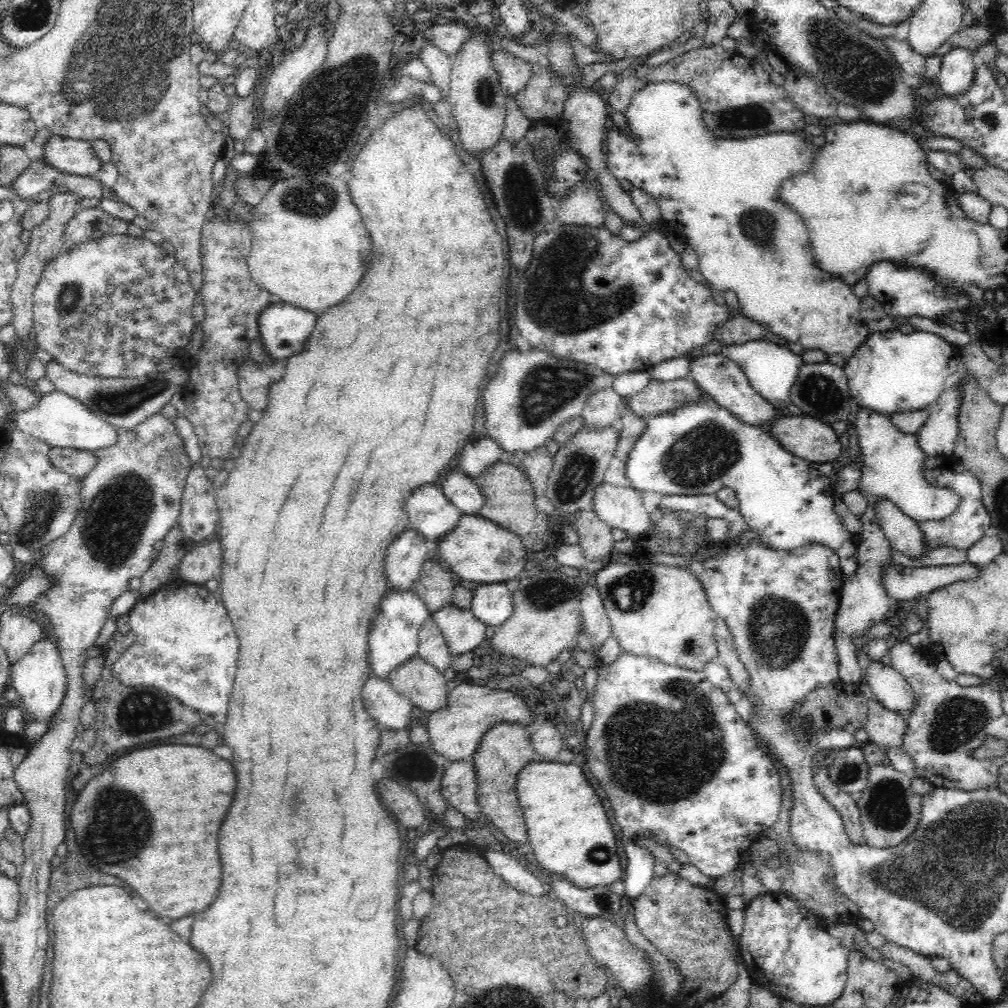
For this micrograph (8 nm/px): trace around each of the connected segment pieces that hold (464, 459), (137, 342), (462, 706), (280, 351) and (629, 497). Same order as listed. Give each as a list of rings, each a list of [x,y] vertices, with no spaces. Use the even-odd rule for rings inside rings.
[[[486,436],[474,443],[468,443],[455,464],[460,468],[462,473],[474,480],[474,478],[482,475],[482,472],[487,467],[490,467],[491,464],[498,463],[500,458],[505,455],[498,444]]]
[[[105,234],[98,238],[79,242],[73,249],[63,248],[58,256],[52,262],[48,262],[48,266],[42,270],[32,296],[34,346],[46,350],[48,354],[52,354],[53,360],[59,362],[66,370],[91,377],[140,378],[152,371],[164,372],[170,370],[181,364],[182,354],[186,350],[186,346],[190,342],[190,336],[192,336],[196,326],[192,321],[192,310],[194,310],[194,300],[196,300],[197,294],[191,285],[189,272],[180,266],[175,257],[168,255],[168,252],[160,245],[154,245],[152,241],[143,236]]]
[[[462,682],[448,691],[445,707],[432,712],[426,724],[430,742],[427,744],[446,762],[472,759],[478,749],[480,740],[487,730],[500,722],[516,722],[522,726],[528,726],[534,715],[524,697],[512,693],[512,691],[499,690],[484,685]]]
[[[284,302],[272,303],[259,316],[258,331],[265,352],[274,360],[289,359],[305,349],[316,324],[316,314],[292,308]]]
[[[600,484],[593,499],[593,510],[611,529],[620,529],[629,537],[645,534],[651,518],[643,506],[644,495],[631,488]]]

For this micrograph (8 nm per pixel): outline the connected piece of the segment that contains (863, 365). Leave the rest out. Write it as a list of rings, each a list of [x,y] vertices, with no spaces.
[[[898,328],[872,332],[843,367],[854,407],[886,415],[925,410],[944,392],[946,378],[956,372],[961,362],[958,348],[932,332],[905,334]]]

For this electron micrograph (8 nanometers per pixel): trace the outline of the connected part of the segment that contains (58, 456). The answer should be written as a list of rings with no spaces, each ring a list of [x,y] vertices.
[[[54,447],[49,450],[49,458],[54,469],[78,480],[96,466],[96,456],[88,450]]]

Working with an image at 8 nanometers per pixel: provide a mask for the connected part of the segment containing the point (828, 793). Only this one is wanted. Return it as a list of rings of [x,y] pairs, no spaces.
[[[824,765],[813,772],[813,781],[820,794],[840,813],[845,833],[850,841],[857,845],[865,844],[856,796],[840,790],[840,787],[832,782],[830,775],[828,775],[828,767]]]

